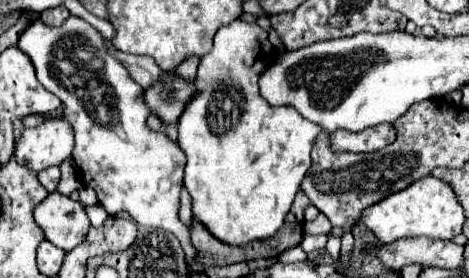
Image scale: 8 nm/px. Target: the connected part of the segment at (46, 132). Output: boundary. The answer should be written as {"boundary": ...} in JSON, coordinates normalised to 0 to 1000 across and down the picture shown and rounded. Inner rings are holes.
{"boundary":[[[102,421],[98,442],[72,464],[51,464],[34,514],[34,579],[55,608],[85,622],[111,594],[132,594],[154,550],[154,457],[136,428]]]}

